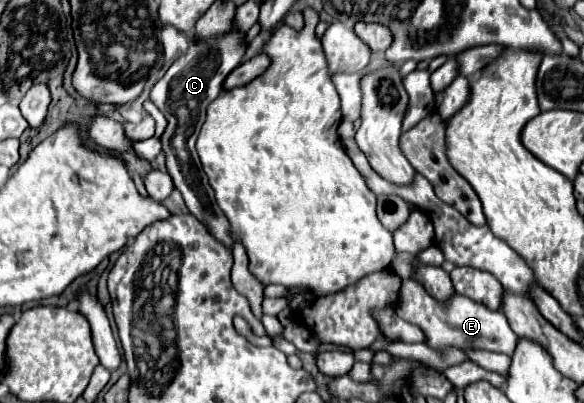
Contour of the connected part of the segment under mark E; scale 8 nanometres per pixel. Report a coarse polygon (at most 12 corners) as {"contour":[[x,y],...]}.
{"contour":[[404,279],[396,313],[432,349],[510,355],[500,311],[454,293],[438,301]]}

